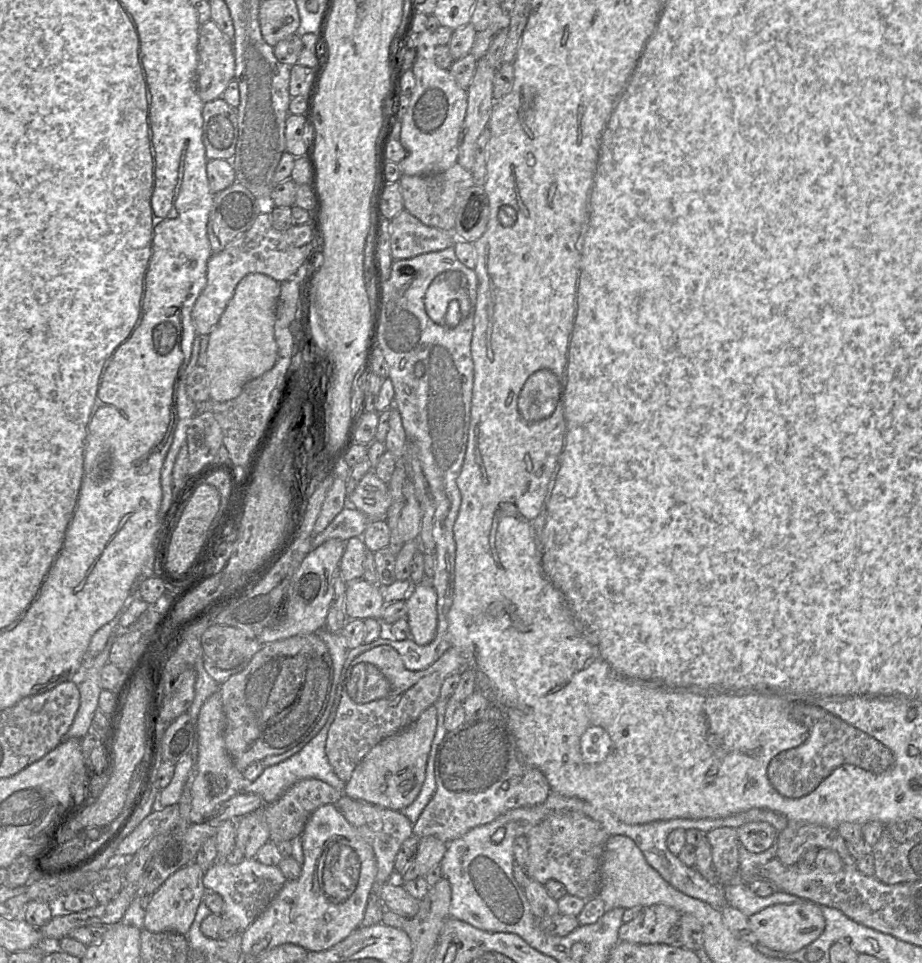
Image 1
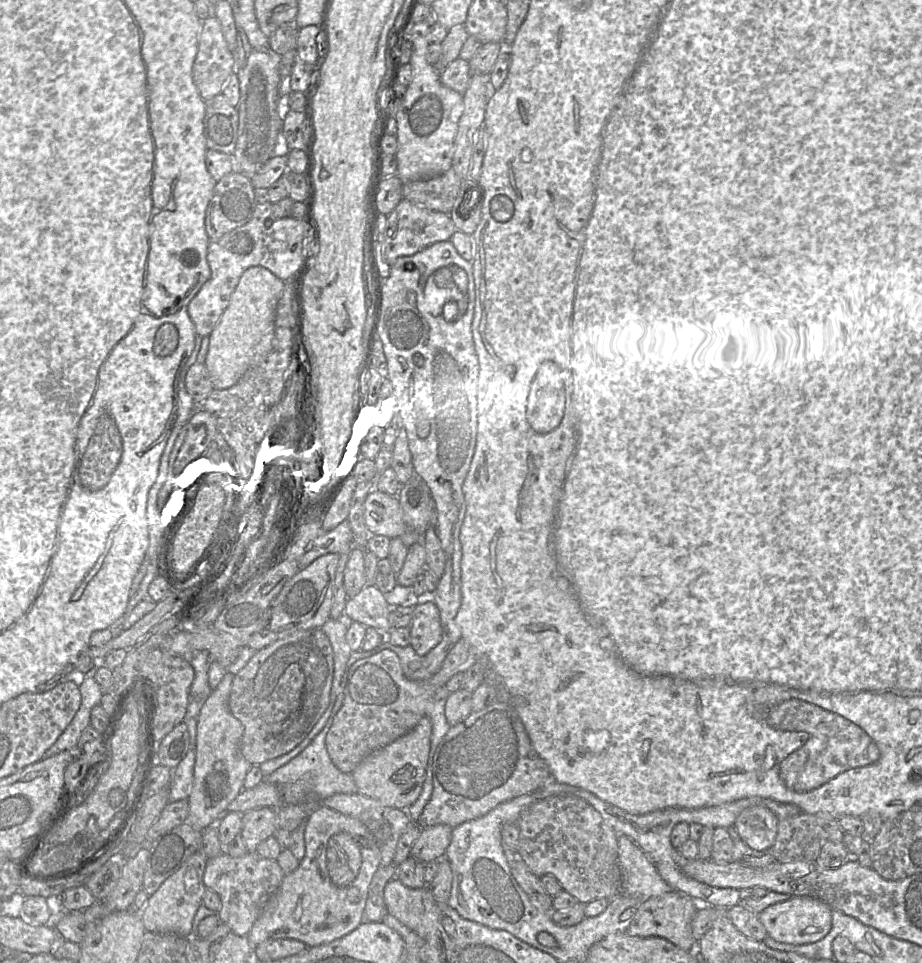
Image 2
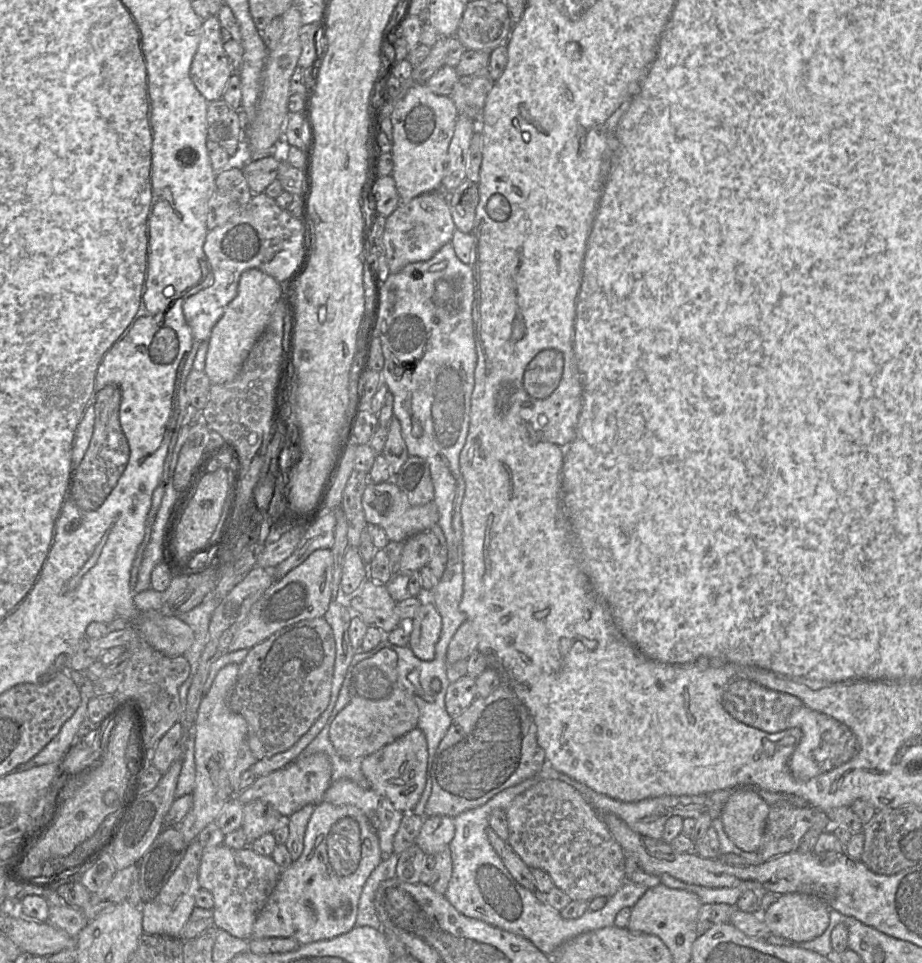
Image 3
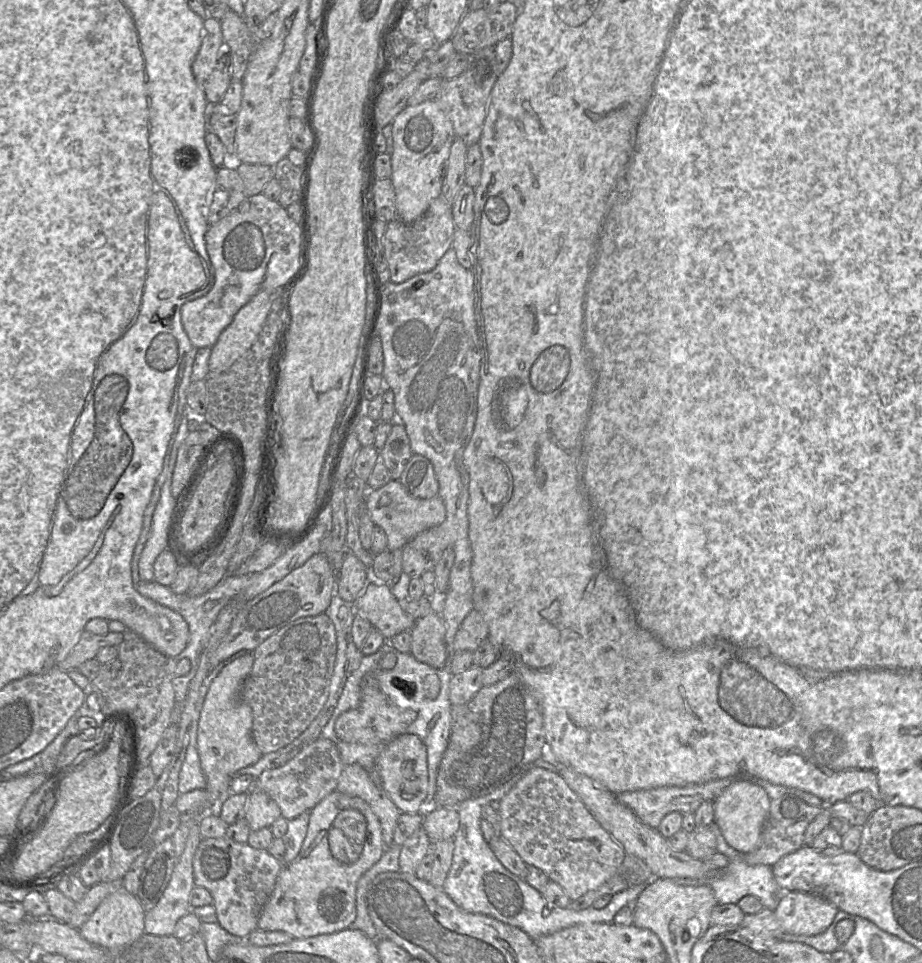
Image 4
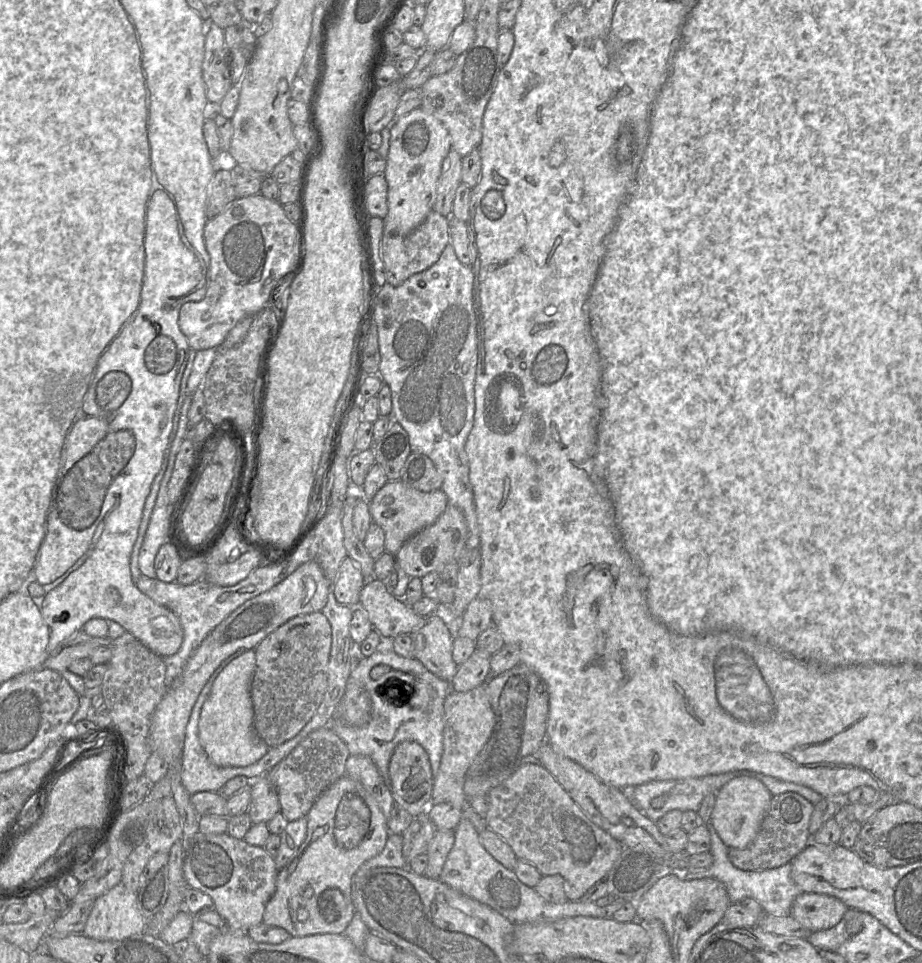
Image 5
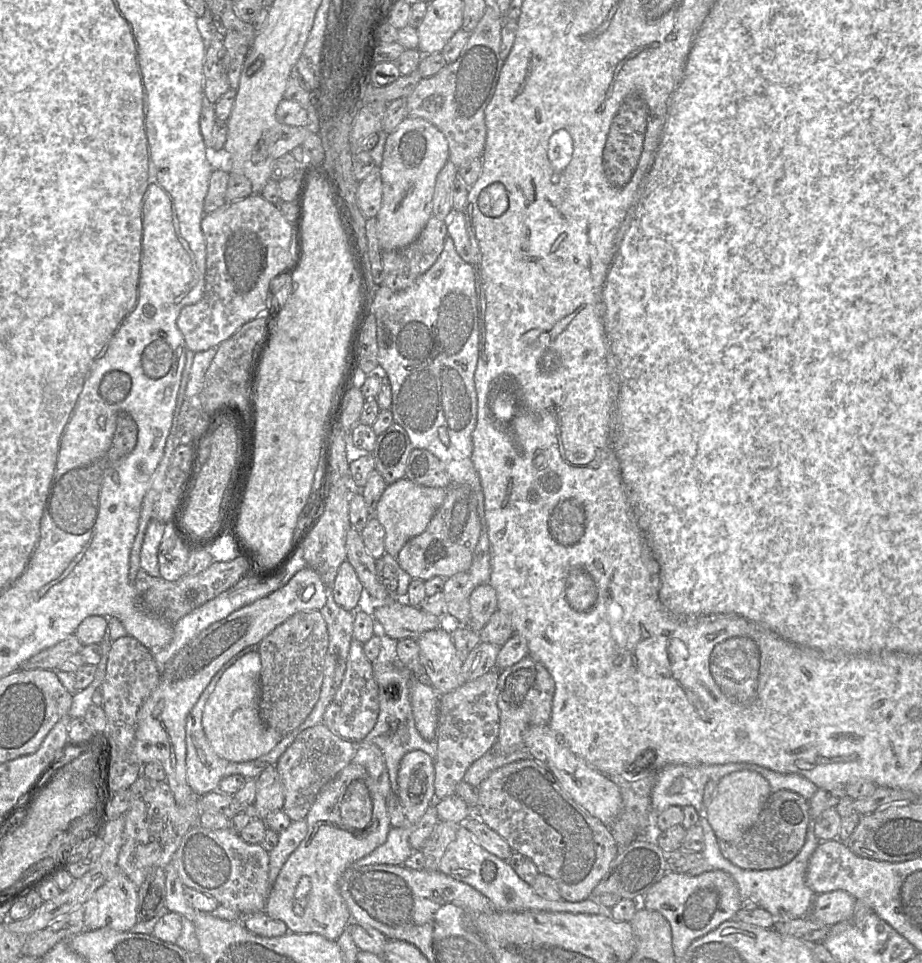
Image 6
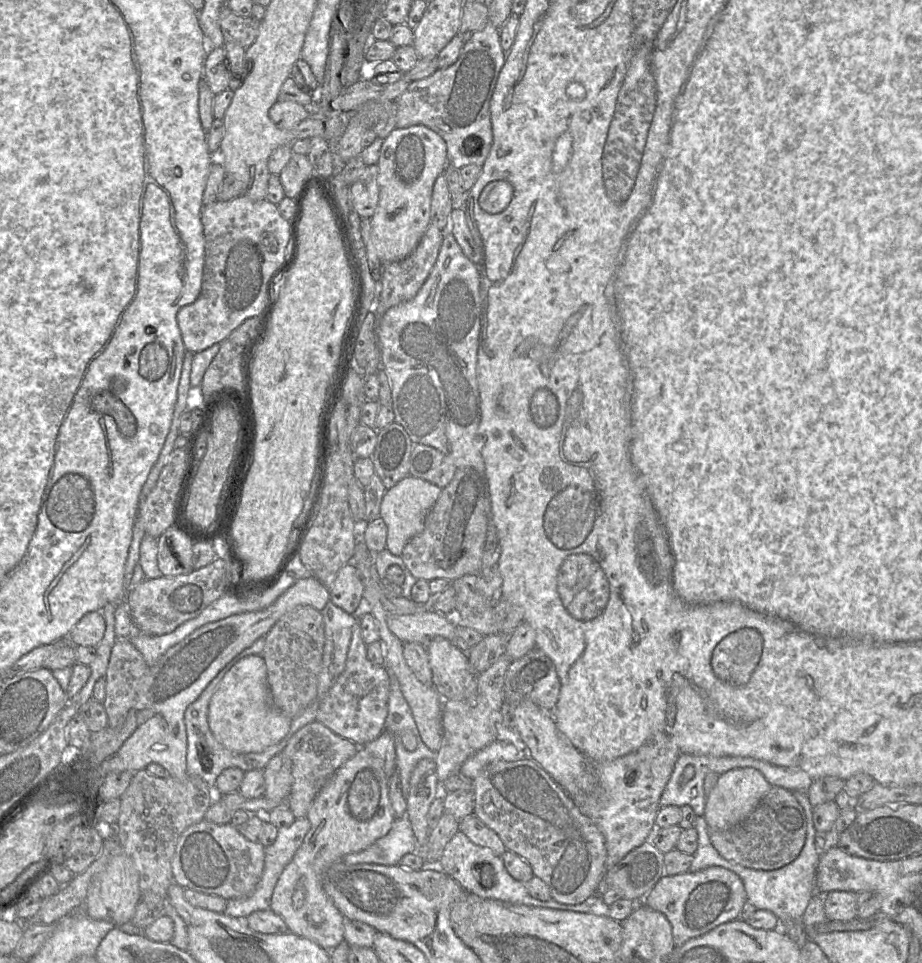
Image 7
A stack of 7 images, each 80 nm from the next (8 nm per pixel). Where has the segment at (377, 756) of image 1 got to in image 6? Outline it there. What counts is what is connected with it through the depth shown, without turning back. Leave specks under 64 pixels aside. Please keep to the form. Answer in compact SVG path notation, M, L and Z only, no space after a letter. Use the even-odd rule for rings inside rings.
M421 750L406 753L398 770L398 796L407 825L415 825L435 798L434 760Z

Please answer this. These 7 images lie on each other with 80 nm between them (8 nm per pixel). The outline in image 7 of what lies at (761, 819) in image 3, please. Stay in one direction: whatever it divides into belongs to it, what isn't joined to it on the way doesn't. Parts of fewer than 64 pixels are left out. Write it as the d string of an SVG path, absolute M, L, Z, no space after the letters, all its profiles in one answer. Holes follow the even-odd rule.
M752 767L731 769L718 778L715 787L706 798L704 818L715 831L728 830L745 820L770 790L771 785L760 771Z

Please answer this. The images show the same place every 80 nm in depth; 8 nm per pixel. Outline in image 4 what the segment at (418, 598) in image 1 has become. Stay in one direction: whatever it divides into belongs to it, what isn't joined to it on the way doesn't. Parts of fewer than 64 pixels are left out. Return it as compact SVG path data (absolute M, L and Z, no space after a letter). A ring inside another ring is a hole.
M431 611L415 619L410 630L410 653L420 662L433 668L448 667L448 647L445 643L446 627L441 615Z

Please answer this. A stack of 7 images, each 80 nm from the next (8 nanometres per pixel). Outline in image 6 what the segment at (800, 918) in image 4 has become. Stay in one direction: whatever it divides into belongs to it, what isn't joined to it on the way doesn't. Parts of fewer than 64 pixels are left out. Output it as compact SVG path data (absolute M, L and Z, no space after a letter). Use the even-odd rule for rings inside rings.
M841 890L815 895L808 917L833 926L852 918L855 900L852 895Z

